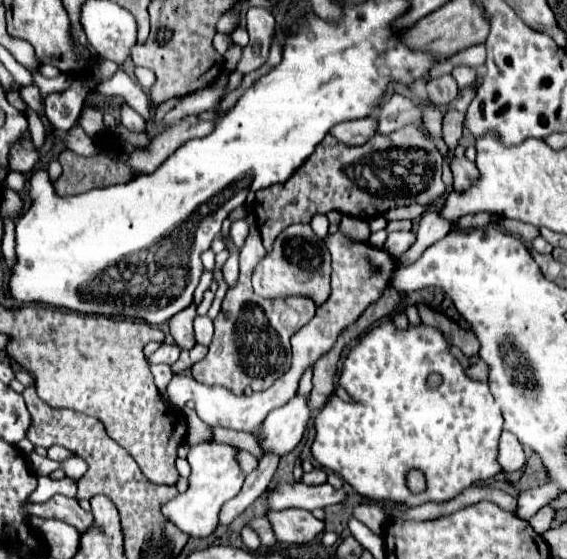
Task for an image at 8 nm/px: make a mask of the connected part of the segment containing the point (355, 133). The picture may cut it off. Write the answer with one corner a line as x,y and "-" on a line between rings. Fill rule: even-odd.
367,116
363,120
351,120
351,122
341,122
341,124
335,124
331,128
331,134
339,140
339,142
345,142
345,144
351,144
351,146
361,146
365,144
371,136
375,136
375,116

